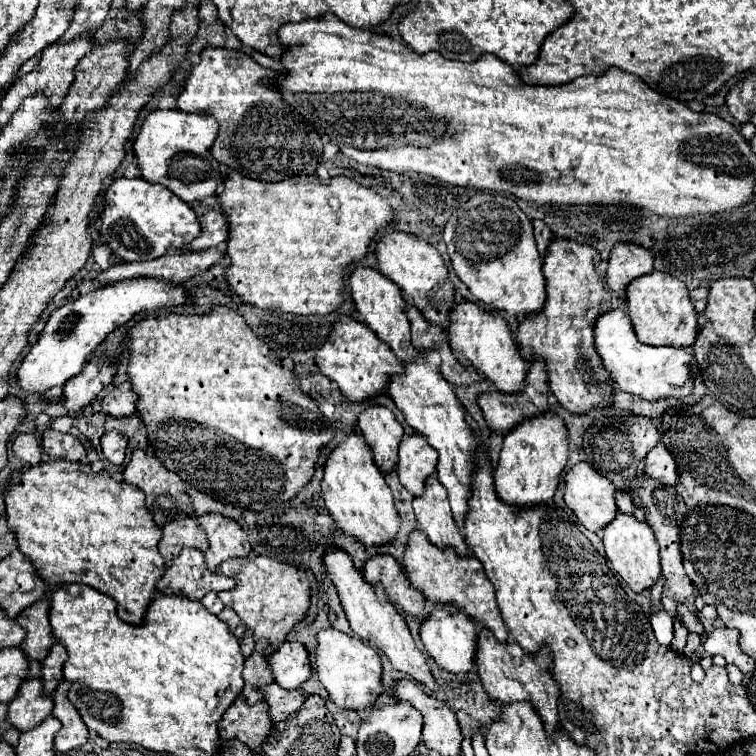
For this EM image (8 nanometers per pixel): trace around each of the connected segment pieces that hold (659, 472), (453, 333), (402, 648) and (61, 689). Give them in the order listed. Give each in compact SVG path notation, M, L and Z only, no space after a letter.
M658 444L656 448L652 448L648 452L644 470L648 476L652 476L654 480L660 480L664 484L674 486L678 482L678 466L674 464L672 452L668 448L664 448L664 444Z
M460 302L450 312L448 340L450 340L450 348L454 350L462 366L474 368L476 372L484 374L498 392L518 394L522 390L528 366L524 358L518 354L518 346L512 340L510 326L502 316L482 314L482 310L476 304Z
M328 546L326 548L326 554L324 554L324 564L328 568L328 576L330 580L336 584L338 588L338 594L340 594L340 600L342 600L342 608L348 616L348 622L350 622L350 628L364 640L364 642L370 642L370 646L382 650L388 660L392 662L392 666L400 672L406 672L410 678L414 678L416 682L424 684L430 692L438 690L440 684L436 684L436 680L432 678L430 674L430 668L426 664L426 658L424 654L418 650L418 646L414 644L414 638L408 630L408 624L404 622L404 616L388 602L388 596L384 594L382 590L382 584L376 584L374 588L362 578L362 574L354 568L352 564L352 558L344 552L344 550L338 550L334 546Z
M60 682L54 692L54 710L52 714L62 722L60 732L56 734L56 750L68 752L72 748L80 748L88 740L88 728L80 718L80 712L74 708L74 704L68 700L68 688L70 682Z

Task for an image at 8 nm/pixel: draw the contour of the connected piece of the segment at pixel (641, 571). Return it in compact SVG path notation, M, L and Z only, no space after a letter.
M618 514L602 532L602 542L606 556L616 570L616 574L630 586L632 592L642 594L644 590L652 588L660 578L660 556L658 556L658 544L654 540L654 532L646 522L636 520L634 516Z

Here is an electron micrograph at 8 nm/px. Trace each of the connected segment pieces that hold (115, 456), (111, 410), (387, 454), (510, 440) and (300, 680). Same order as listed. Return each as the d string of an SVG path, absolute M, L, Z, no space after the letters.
M110 430L110 432L106 432L102 436L102 452L116 466L122 466L124 464L126 444L128 444L128 438L124 434L116 432L116 430Z
M128 390L124 392L124 398L114 398L114 400L102 400L102 410L104 414L110 414L114 418L128 418L136 414L136 400L138 396Z
M372 406L360 414L358 426L364 432L368 448L372 450L374 464L384 474L396 470L398 446L404 436L404 430L394 418L394 414L384 406Z
M554 412L530 418L504 436L500 462L494 470L496 494L512 506L542 506L554 498L568 460L568 432Z
M286 640L270 658L270 670L276 676L276 682L286 690L300 688L312 674L308 650L298 640Z

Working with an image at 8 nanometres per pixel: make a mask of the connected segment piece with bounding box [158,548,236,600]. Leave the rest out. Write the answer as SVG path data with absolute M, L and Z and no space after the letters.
M184 548L182 554L170 562L166 576L158 582L160 594L178 594L190 600L202 600L208 592L222 592L234 588L234 580L222 574L208 572L204 554L196 548Z

